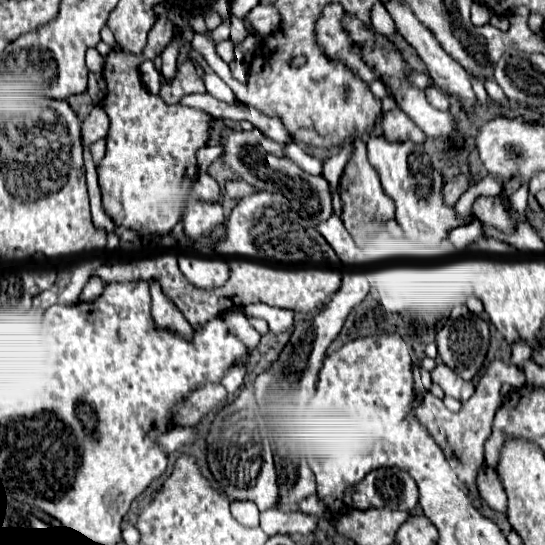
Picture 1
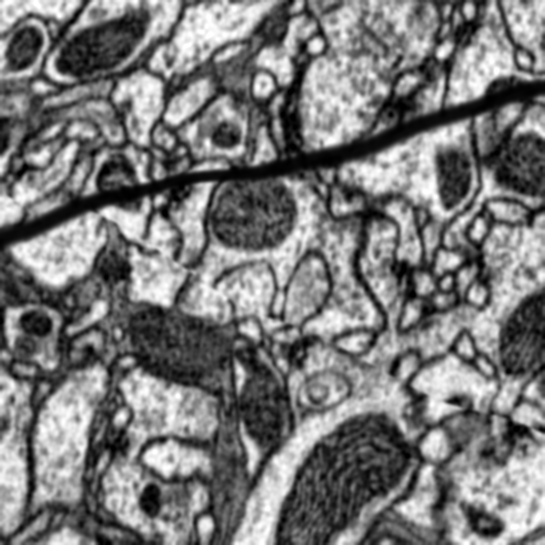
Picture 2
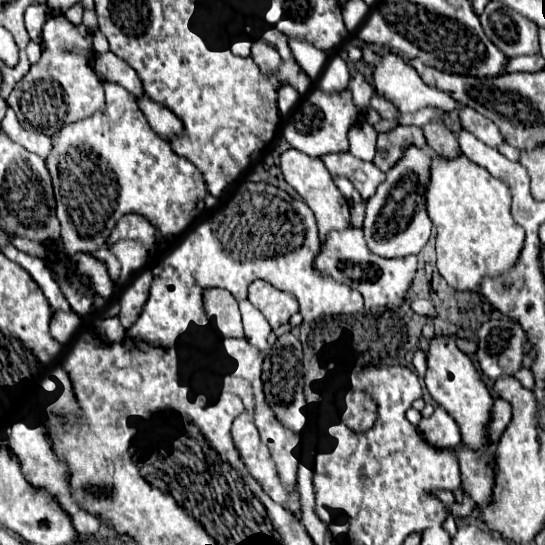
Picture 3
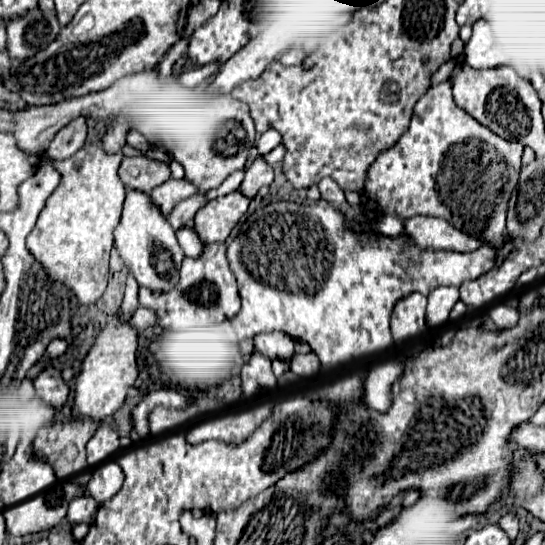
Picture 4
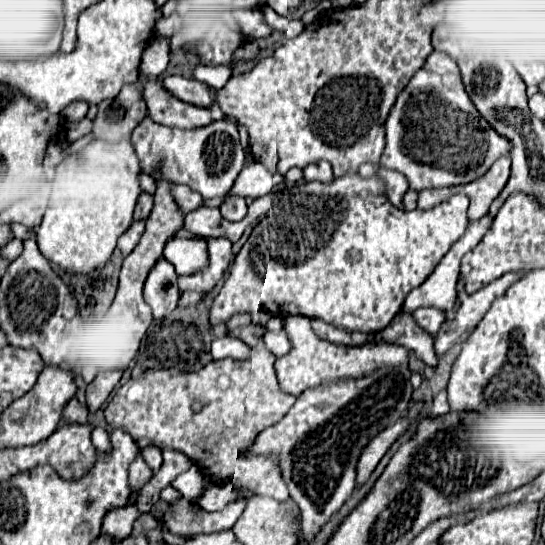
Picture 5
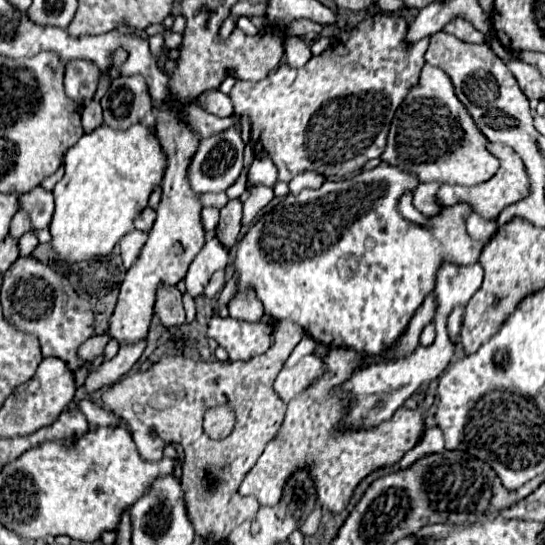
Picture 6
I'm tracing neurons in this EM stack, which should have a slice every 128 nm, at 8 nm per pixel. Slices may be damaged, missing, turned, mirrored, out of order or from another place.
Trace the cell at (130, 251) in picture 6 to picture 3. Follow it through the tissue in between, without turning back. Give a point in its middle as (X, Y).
(363, 175)

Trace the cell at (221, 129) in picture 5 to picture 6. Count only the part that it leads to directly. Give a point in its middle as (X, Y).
(218, 165)

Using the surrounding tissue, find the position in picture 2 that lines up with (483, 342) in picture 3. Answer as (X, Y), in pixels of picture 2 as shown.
(59, 337)

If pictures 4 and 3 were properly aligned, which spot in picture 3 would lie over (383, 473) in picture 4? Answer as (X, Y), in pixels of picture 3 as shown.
(142, 477)

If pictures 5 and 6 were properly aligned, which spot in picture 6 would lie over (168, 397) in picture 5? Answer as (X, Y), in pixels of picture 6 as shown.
(175, 391)

